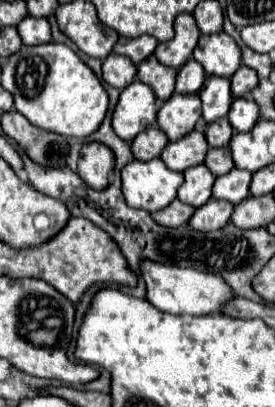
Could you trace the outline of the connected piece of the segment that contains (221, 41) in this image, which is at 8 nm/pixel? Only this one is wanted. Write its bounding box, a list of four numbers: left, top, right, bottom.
[193,32,241,78]

